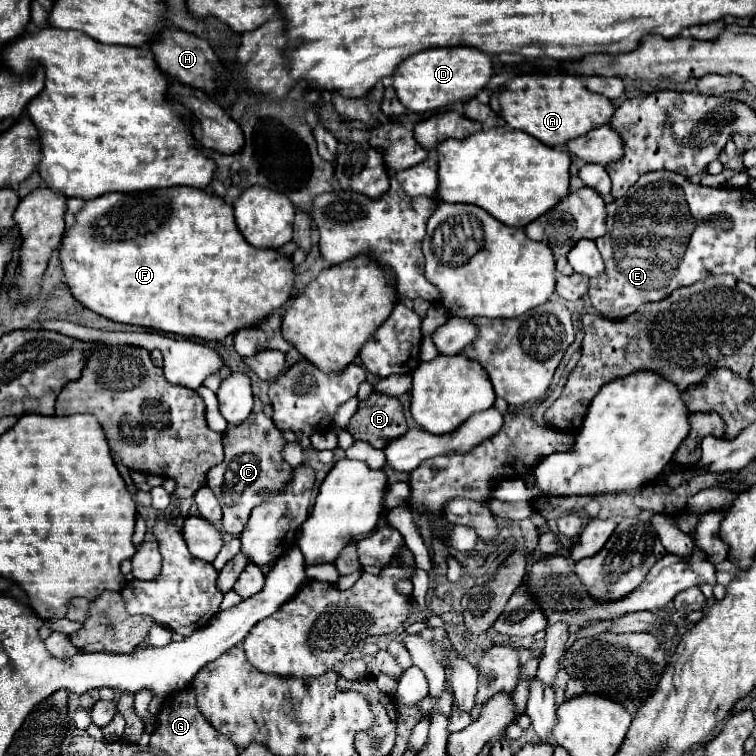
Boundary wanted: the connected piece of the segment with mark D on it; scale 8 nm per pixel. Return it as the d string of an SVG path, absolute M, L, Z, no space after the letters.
M458 46L452 50L432 48L408 56L392 74L392 82L406 110L424 114L424 112L446 110L448 106L454 106L458 100L472 98L486 86L486 82L492 76L494 76L494 66L488 54Z

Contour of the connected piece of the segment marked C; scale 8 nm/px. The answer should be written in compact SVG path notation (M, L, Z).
M252 412L240 426L228 426L228 430L224 432L226 458L220 466L214 466L208 472L208 488L216 494L216 498L220 498L224 510L224 532L238 536L248 522L250 510L264 502L264 498L278 494L288 482L288 478L292 476L292 468L282 460L280 452L284 444L286 442L282 438L282 432L268 416L264 416L264 412Z

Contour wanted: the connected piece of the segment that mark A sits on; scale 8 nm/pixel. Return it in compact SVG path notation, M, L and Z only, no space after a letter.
M563 71L516 76L490 96L490 106L514 130L522 130L546 146L564 146L568 140L582 136L596 126L608 124L616 112L608 98L592 94L580 78Z

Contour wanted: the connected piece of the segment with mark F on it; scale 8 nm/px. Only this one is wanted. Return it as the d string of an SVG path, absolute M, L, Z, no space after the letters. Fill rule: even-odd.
M174 186L174 188L162 188L162 190L150 190L150 192L128 192L128 194L110 192L94 200L86 200L82 210L74 216L74 224L64 232L62 246L60 246L60 262L62 262L62 270L64 270L64 278L70 294L92 312L114 322L136 324L144 328L154 328L158 332L196 336L196 338L216 340L216 342L222 342L228 334L234 334L240 328L256 326L260 320L268 316L268 312L282 308L290 300L290 290L294 284L294 266L290 258L280 256L278 250L260 250L250 246L234 222L232 206L226 204L222 198L208 194L206 190L198 190L190 186Z

